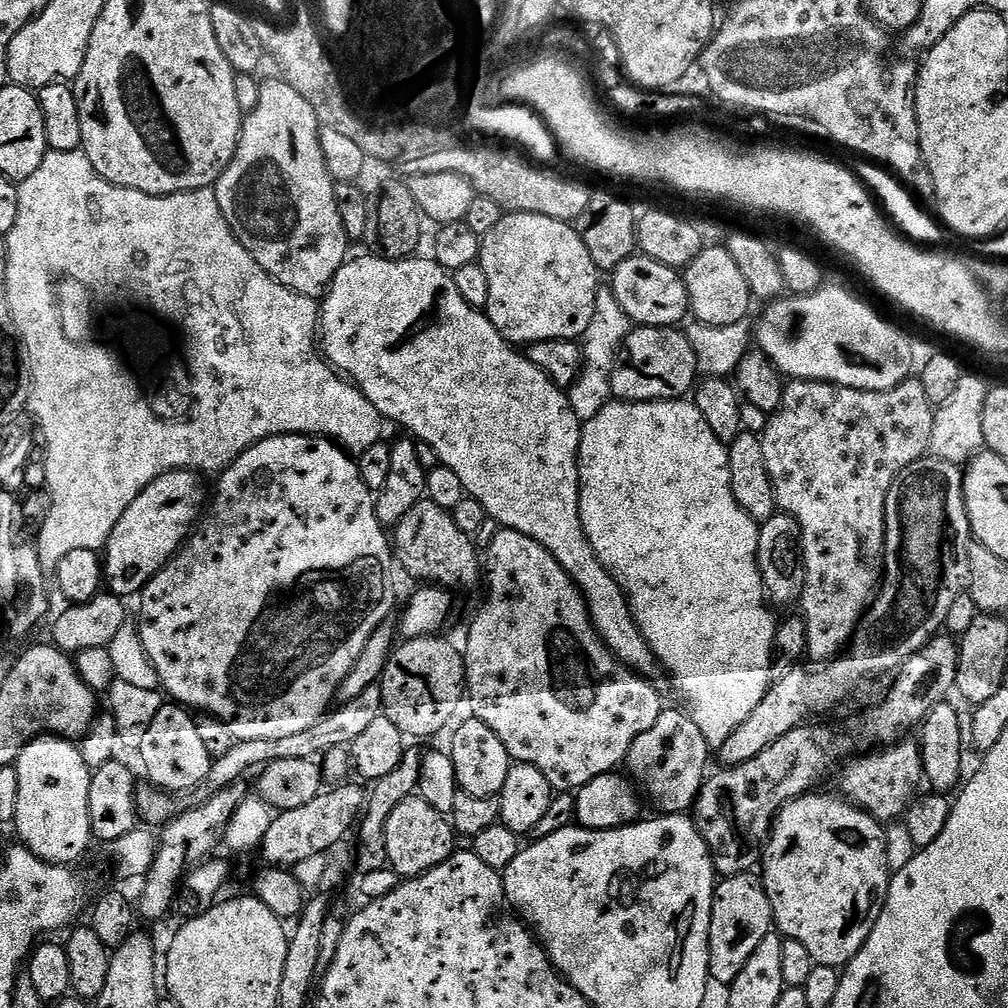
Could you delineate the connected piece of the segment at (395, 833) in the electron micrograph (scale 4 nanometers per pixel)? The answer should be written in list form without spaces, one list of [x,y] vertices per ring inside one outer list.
[[[419,795],[406,798],[406,802],[399,804],[394,814],[390,814],[390,822],[386,822],[388,868],[396,871],[400,878],[424,876],[451,858],[458,848],[456,840],[458,833],[447,815],[439,813]]]

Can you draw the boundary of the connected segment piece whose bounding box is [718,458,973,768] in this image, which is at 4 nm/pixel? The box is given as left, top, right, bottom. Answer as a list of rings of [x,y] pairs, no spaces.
[[[925,458],[902,469],[890,486],[884,507],[884,575],[875,600],[869,604],[864,619],[856,627],[856,634],[850,641],[850,650],[827,661],[823,666],[813,667],[816,668],[813,672],[805,666],[797,666],[779,677],[764,693],[754,714],[750,714],[750,718],[746,718],[746,722],[742,722],[742,726],[738,726],[738,730],[734,730],[734,734],[730,734],[730,738],[719,745],[721,765],[736,768],[742,762],[750,762],[750,758],[762,754],[766,746],[782,738],[790,729],[801,727],[807,721],[804,720],[807,716],[838,707],[843,700],[850,699],[856,688],[862,687],[867,680],[883,672],[891,673],[899,669],[908,657],[922,650],[922,646],[926,646],[943,629],[940,627],[947,622],[956,599],[968,587],[968,545],[972,539],[972,527],[964,501],[961,465]]]

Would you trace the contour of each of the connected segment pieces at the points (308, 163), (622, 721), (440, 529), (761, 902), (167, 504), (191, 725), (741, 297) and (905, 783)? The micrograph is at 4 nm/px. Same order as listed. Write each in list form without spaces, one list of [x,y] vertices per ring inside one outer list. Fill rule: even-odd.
[[[283,78],[265,79],[260,85],[258,106],[254,106],[254,110],[243,117],[242,127],[240,129],[240,141],[236,147],[236,156],[228,163],[226,170],[214,185],[214,191],[218,198],[218,206],[230,226],[230,230],[236,235],[238,242],[242,242],[242,246],[251,254],[254,262],[258,262],[258,266],[262,266],[262,270],[266,270],[266,274],[270,274],[282,286],[286,286],[303,296],[311,296],[313,298],[323,297],[327,293],[328,286],[332,283],[336,272],[346,263],[350,256],[350,253],[348,253],[350,241],[346,230],[342,226],[342,218],[338,214],[336,184],[333,181],[332,175],[326,170],[324,155],[322,154],[320,129],[321,124],[317,114],[314,112],[314,108],[294,90],[294,87],[288,85]]]
[[[501,527],[493,536],[490,546],[486,550],[486,584],[488,580],[488,597],[484,600],[484,609],[476,616],[472,629],[468,632],[468,645],[463,645],[462,655],[464,657],[464,682],[466,685],[467,703],[472,703],[471,715],[481,720],[506,746],[508,755],[517,764],[529,764],[542,774],[546,774],[546,782],[557,793],[575,793],[586,782],[594,782],[607,772],[615,772],[625,763],[631,744],[635,742],[640,734],[645,734],[654,726],[662,711],[660,704],[660,692],[655,688],[651,679],[638,676],[631,668],[621,664],[612,651],[600,640],[600,635],[594,630],[592,621],[588,619],[588,607],[584,604],[584,597],[576,591],[576,584],[568,577],[568,572],[562,570],[562,566],[534,538],[526,538],[513,528]]]
[[[427,498],[417,501],[395,524],[394,556],[399,567],[401,564],[414,579],[420,580],[418,582],[443,589],[472,588],[482,580],[482,556],[473,537],[462,534],[462,530],[454,526],[451,515]]]
[[[743,872],[737,876],[723,877],[717,883],[712,896],[712,913],[710,914],[710,950],[709,977],[723,986],[731,986],[742,974],[742,966],[750,962],[750,954],[758,950],[762,938],[773,935],[774,921],[770,898],[764,889],[763,879],[752,872]]]
[[[192,470],[167,472],[130,502],[102,549],[102,576],[111,595],[135,597],[183,548],[206,508],[206,492],[204,496],[199,479],[203,480]]]
[[[175,702],[165,703],[158,710],[150,730],[143,736],[138,757],[144,763],[144,772],[148,775],[147,783],[171,794],[191,793],[210,773],[214,761],[202,742],[197,717]]]
[[[704,246],[683,269],[682,275],[688,291],[691,315],[702,324],[709,324],[712,327],[730,326],[749,315],[748,307],[754,304],[754,297],[750,286],[746,286],[746,278],[742,278],[742,270],[738,270],[738,262],[734,262],[727,247]]]
[[[905,738],[899,744],[885,747],[881,752],[884,752],[881,756],[864,754],[845,763],[838,792],[841,797],[847,799],[849,804],[863,808],[875,820],[899,821],[917,795],[916,787],[924,780],[924,762],[920,753],[920,745],[915,739]]]

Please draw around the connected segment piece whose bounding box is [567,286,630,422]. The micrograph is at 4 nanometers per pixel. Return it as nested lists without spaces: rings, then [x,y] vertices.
[[[597,287],[596,313],[582,337],[584,366],[572,387],[567,389],[568,401],[582,422],[594,418],[594,414],[598,414],[598,410],[602,410],[610,402],[608,380],[612,377],[612,367],[629,331],[628,315],[624,313],[622,306],[618,306],[611,287]]]

